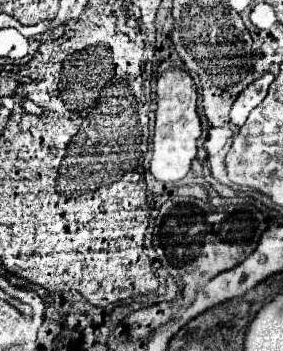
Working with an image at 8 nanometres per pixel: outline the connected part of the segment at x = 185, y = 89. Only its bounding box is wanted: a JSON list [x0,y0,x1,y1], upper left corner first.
[151,69,201,183]

